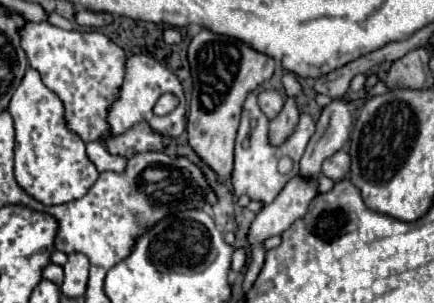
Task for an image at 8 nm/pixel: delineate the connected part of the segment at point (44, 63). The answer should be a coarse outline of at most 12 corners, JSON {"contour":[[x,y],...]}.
{"contour":[[27,21],[21,47],[65,125],[111,155],[163,151],[147,121],[107,123],[125,51],[99,31]]}

